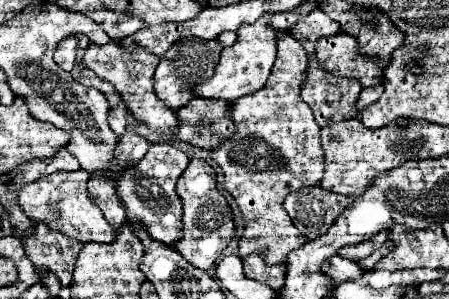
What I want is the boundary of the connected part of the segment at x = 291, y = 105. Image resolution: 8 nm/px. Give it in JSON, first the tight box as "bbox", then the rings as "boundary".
{"bbox":[213,33,325,265],"boundary":[[[277,33],[277,59],[269,81],[257,93],[245,95],[231,105],[231,119],[237,129],[221,147],[213,149],[213,161],[221,167],[225,189],[237,201],[245,227],[239,239],[239,255],[263,255],[267,265],[285,263],[289,251],[305,245],[307,237],[289,221],[283,201],[289,193],[317,185],[323,177],[325,157],[319,143],[319,125],[313,111],[301,99],[301,85],[307,79],[307,53],[289,33]]]}

